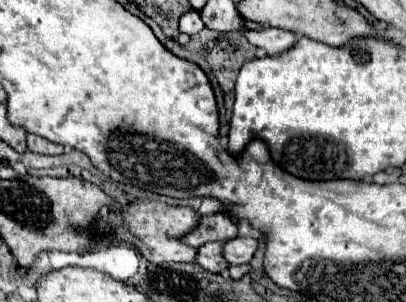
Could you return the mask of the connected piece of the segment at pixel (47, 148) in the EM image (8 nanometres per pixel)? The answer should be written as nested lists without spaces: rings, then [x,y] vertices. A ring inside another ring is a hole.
[[[33,133],[27,135],[27,147],[29,147],[29,151],[43,153],[43,155],[61,155],[63,153],[63,145],[55,145],[55,143],[51,143],[39,135],[33,135]]]

